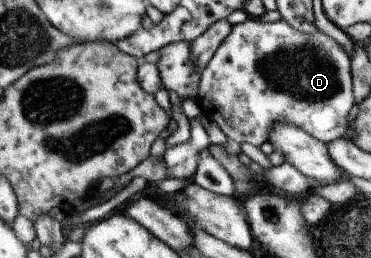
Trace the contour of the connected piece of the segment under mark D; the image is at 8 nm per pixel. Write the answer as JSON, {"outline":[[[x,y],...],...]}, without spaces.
{"outline":[[[250,18],[244,23],[233,26],[232,33],[224,39],[224,43],[220,45],[219,50],[216,51],[206,69],[201,73],[201,83],[196,102],[201,108],[201,115],[216,123],[228,139],[236,141],[236,143],[248,142],[255,146],[262,145],[262,143],[266,143],[270,139],[270,135],[276,125],[290,123],[290,125],[304,129],[316,139],[327,144],[335,139],[343,138],[344,135],[347,135],[349,128],[355,125],[354,121],[348,119],[348,112],[352,109],[352,105],[355,104],[351,83],[351,66],[346,51],[334,39],[330,39],[328,35],[325,35],[324,31],[318,30],[312,35],[306,35],[306,33],[300,33],[295,27],[292,27],[291,23],[284,19],[273,23],[264,23],[259,18]]]}

